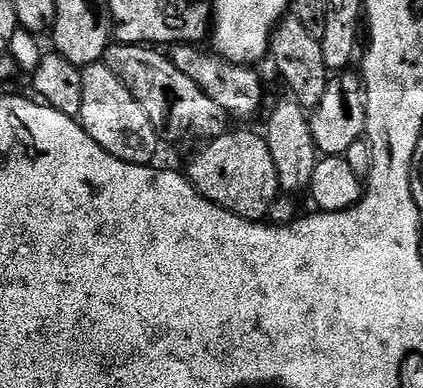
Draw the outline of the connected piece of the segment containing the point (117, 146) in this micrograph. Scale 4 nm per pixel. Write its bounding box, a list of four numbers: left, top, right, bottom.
[78,63,162,165]

